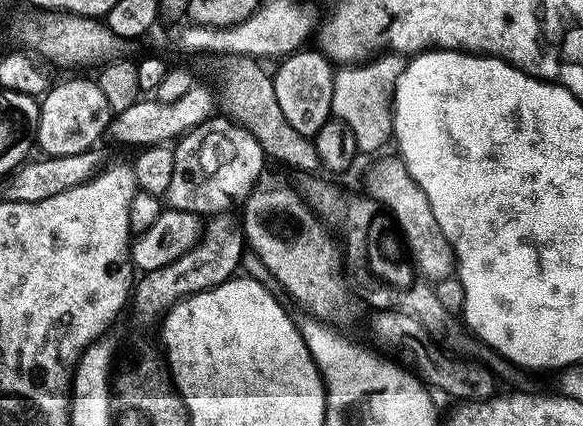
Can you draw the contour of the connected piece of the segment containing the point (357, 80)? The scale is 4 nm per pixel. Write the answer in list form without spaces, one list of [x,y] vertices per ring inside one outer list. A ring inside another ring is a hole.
[[[395,52],[363,66],[345,65],[334,72],[332,87],[332,114],[347,123],[355,133],[360,152],[373,153],[392,138],[393,120],[391,100],[395,83],[403,73],[406,60]]]

